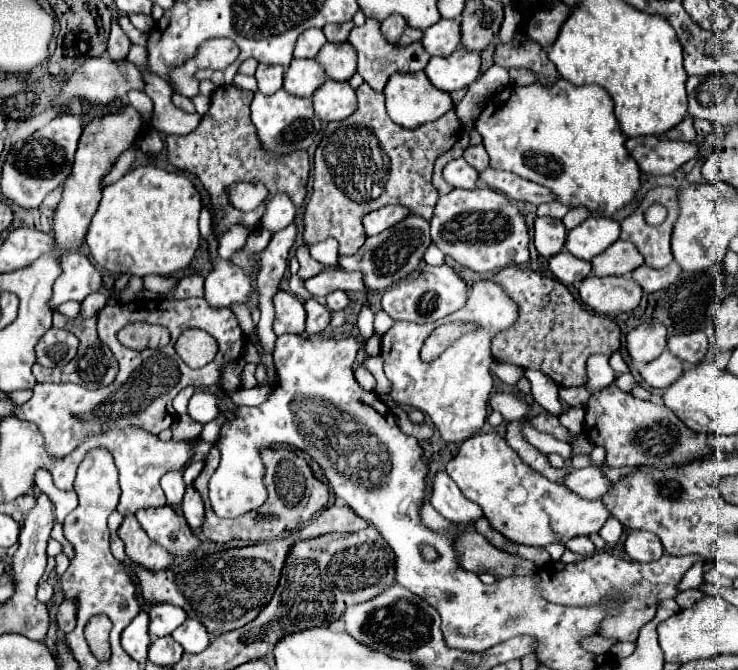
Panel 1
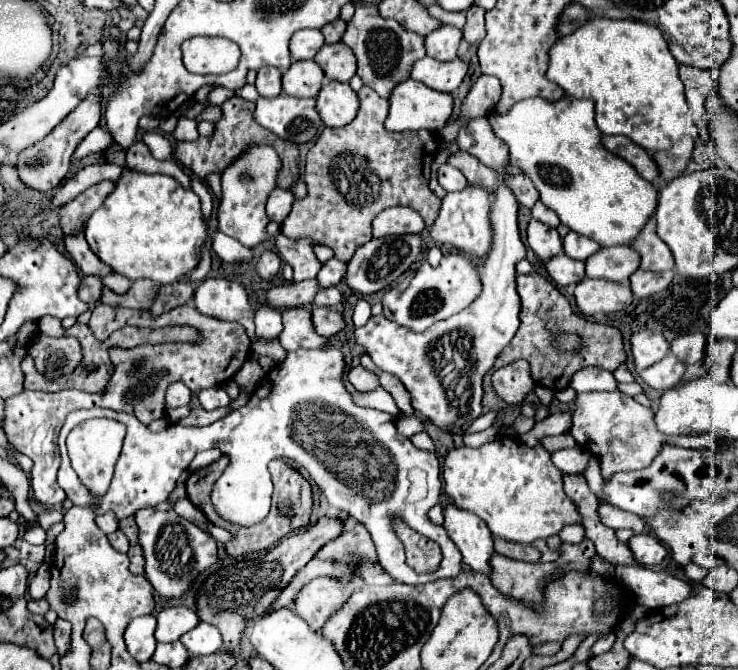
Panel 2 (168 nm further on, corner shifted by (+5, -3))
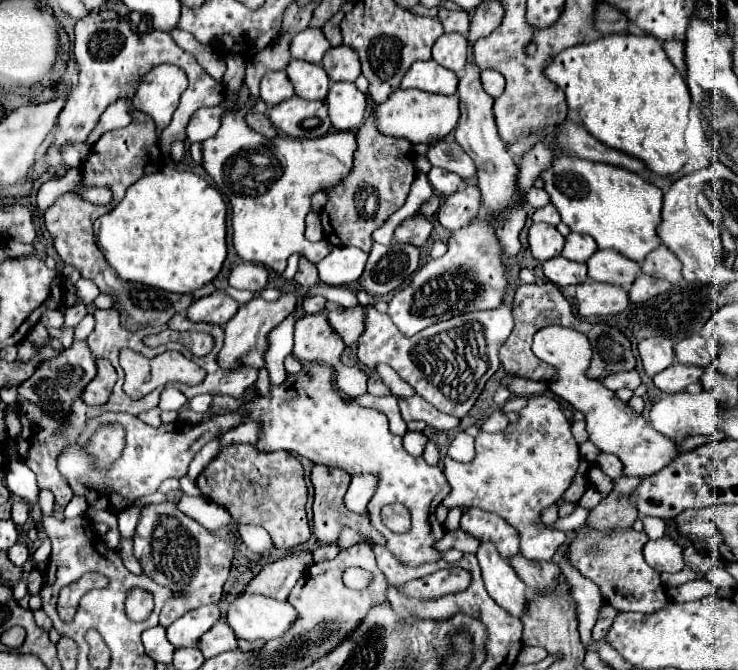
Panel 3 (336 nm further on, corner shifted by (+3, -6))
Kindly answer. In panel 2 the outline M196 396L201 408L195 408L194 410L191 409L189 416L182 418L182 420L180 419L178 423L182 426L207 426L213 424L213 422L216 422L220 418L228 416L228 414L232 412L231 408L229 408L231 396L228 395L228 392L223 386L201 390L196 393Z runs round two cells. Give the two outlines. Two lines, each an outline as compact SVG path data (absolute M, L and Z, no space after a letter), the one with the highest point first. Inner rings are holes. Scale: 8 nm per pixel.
M222 387L208 388L196 393L199 404L203 410L213 411L216 408L229 406L231 396Z
M229 406L216 408L216 410L213 411L203 410L203 408L195 408L190 411L189 416L179 420L179 424L182 426L207 426L213 424L213 422L216 422L220 418L228 416L228 414L232 412Z

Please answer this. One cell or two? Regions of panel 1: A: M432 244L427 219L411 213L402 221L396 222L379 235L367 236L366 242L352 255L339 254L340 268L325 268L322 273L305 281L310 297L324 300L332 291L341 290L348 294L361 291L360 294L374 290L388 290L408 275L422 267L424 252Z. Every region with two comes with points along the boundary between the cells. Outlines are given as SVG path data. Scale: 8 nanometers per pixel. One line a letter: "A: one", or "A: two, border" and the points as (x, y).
A: two, border (340, 268), (352, 271), (358, 270), (362, 274), (363, 282), (368, 290)

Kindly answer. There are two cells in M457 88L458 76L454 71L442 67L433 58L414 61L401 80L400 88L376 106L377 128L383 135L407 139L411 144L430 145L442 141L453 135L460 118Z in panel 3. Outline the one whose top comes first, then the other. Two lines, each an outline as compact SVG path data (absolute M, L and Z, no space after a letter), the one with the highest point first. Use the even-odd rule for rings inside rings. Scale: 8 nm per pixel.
M433 58L429 61L414 61L401 80L400 88L453 96L457 94L458 76Z
M414 90L394 91L384 103L376 106L377 128L383 135L393 138L403 138L411 144L432 144L442 141L453 132L460 118L458 95L429 94L429 92Z

